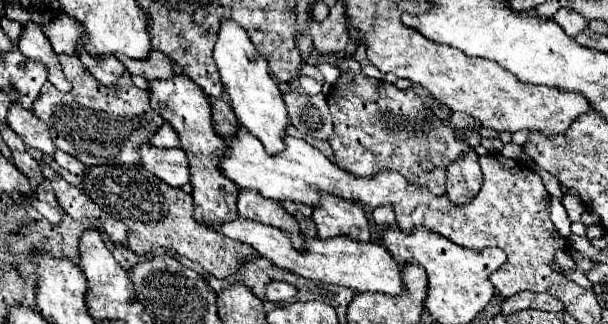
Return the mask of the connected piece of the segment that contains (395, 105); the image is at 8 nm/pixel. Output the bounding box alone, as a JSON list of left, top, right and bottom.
[328,57,468,195]

